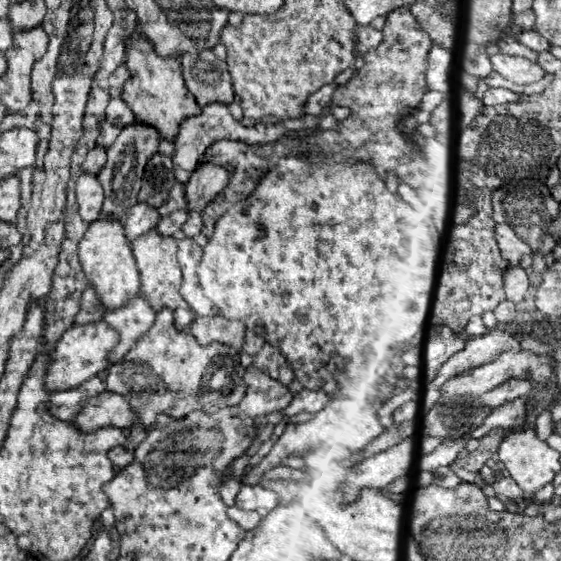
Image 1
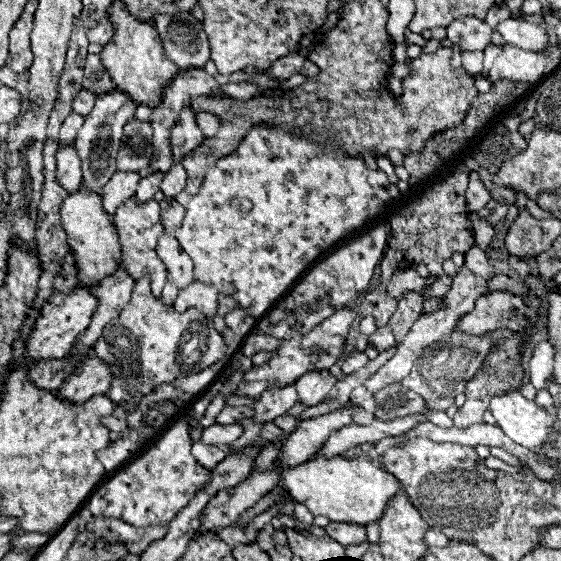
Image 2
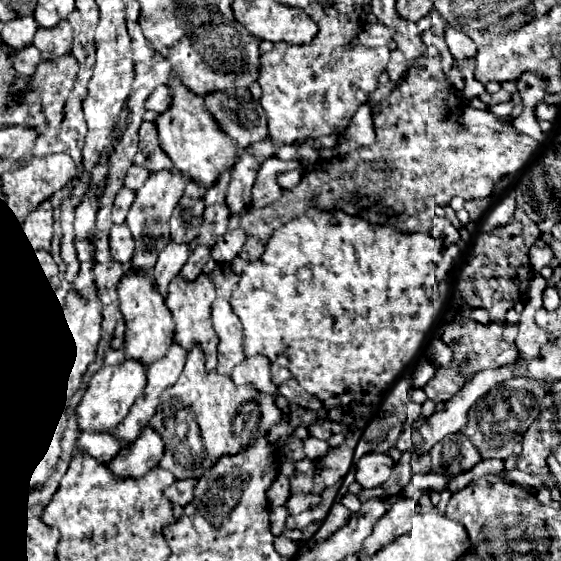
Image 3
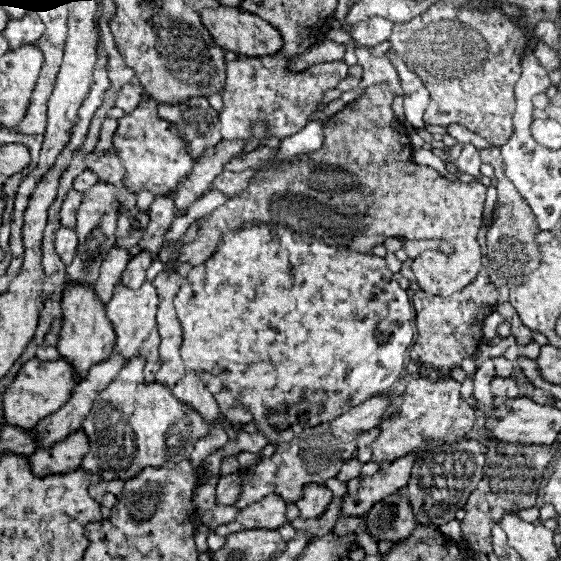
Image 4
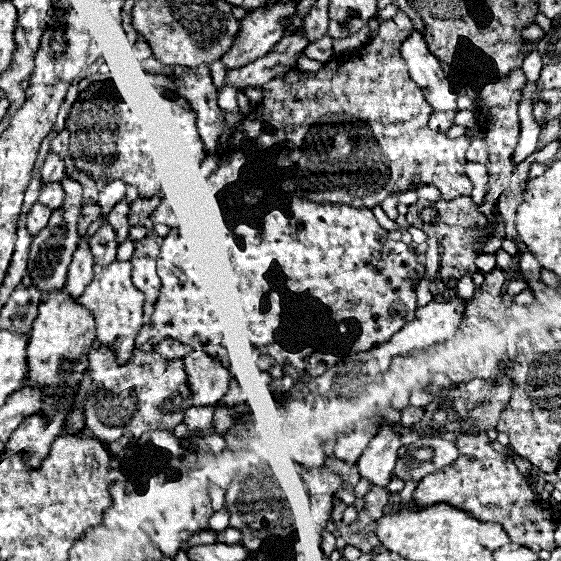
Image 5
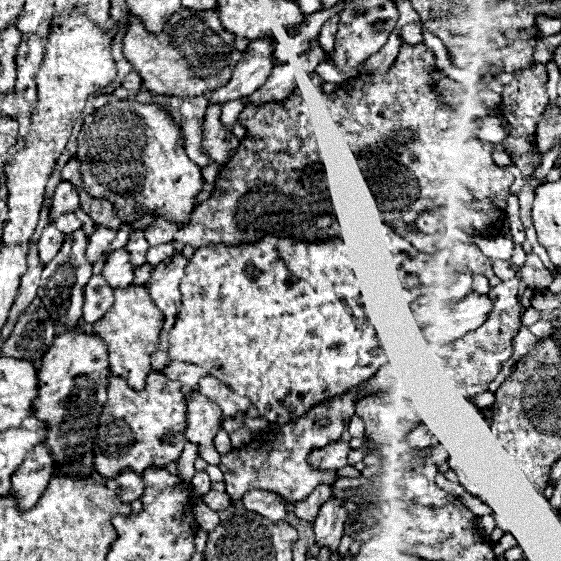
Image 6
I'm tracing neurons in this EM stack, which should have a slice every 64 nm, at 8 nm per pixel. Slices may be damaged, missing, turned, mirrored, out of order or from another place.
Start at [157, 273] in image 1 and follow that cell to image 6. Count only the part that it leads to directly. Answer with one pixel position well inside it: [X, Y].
[132, 325]

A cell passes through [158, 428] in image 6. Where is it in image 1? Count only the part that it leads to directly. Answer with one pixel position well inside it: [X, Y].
[167, 375]

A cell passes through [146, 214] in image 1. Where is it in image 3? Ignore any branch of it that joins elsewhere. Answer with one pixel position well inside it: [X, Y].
[171, 262]

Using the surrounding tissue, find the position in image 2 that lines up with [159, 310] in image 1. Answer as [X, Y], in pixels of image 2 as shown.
[140, 271]

